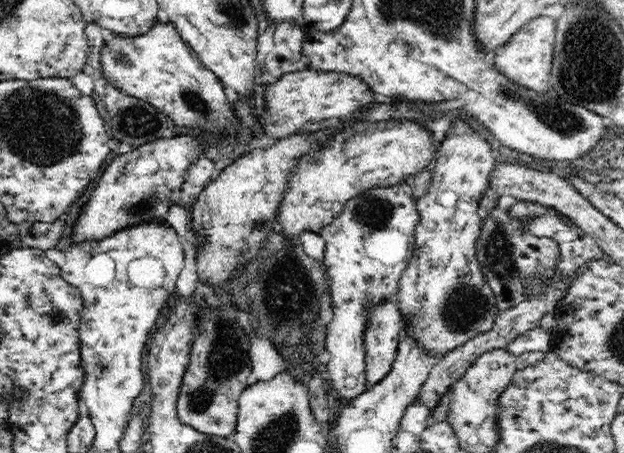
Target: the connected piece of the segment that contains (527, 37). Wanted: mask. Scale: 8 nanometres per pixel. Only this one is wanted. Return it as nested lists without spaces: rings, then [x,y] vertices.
[[[542,16],[532,19],[512,35],[506,43],[498,45],[495,50],[496,68],[520,85],[536,91],[551,91],[553,83],[550,77],[552,68],[554,68],[552,65],[554,65],[557,33],[557,25],[554,19]]]

